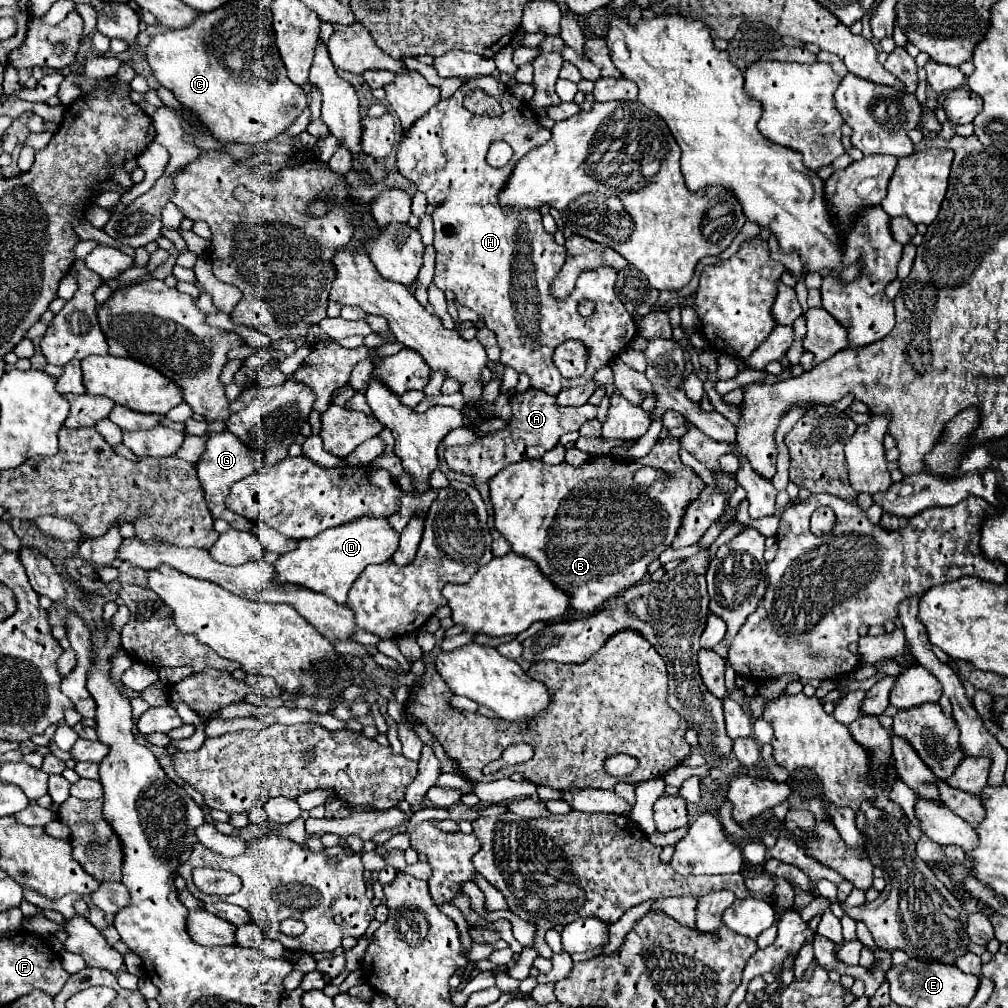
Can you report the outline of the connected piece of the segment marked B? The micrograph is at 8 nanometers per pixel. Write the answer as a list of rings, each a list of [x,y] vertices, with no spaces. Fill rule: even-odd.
[[[673,437],[657,441],[647,457],[631,463],[611,459],[609,455],[591,457],[579,467],[571,467],[567,463],[545,465],[539,459],[533,459],[509,465],[505,471],[489,479],[491,503],[495,507],[495,529],[511,543],[513,553],[533,561],[557,589],[569,595],[569,607],[579,615],[591,615],[605,601],[617,597],[621,591],[643,579],[649,563],[671,545],[677,525],[681,525],[685,503],[693,501],[693,497],[701,493],[701,485],[701,477],[681,463],[679,439]],[[645,465],[665,469],[667,473],[673,473],[673,477],[651,487],[639,487],[633,483],[633,473]]]

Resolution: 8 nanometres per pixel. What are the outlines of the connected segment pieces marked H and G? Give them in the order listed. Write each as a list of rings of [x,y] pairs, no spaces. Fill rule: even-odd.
[[[475,77],[455,91],[449,101],[439,101],[425,117],[417,119],[409,133],[403,133],[403,141],[397,147],[397,167],[437,207],[433,211],[433,247],[437,251],[433,283],[441,291],[451,289],[463,307],[485,319],[485,327],[497,335],[503,365],[529,375],[531,387],[557,395],[563,387],[577,383],[577,379],[563,379],[553,363],[553,351],[563,341],[585,341],[589,347],[585,375],[593,375],[629,347],[635,337],[635,323],[615,295],[617,273],[613,269],[603,267],[581,273],[571,295],[555,299],[551,295],[551,283],[563,267],[565,247],[557,245],[553,235],[543,229],[537,211],[503,213],[497,205],[497,193],[503,189],[515,163],[549,139],[551,131],[501,81]],[[483,85],[487,85],[487,95],[503,101],[501,117],[473,115],[463,107],[467,91],[481,89]],[[495,141],[505,141],[513,147],[511,161],[501,169],[485,161],[487,149]],[[583,299],[595,303],[591,317],[581,317],[577,311]]]
[[[221,431],[221,433],[211,433],[211,435],[209,435],[209,439],[207,439],[207,443],[205,443],[205,451],[203,451],[203,455],[199,457],[199,461],[197,461],[197,477],[199,477],[201,487],[203,487],[203,491],[205,491],[205,501],[207,501],[207,505],[209,505],[211,515],[217,517],[217,519],[225,519],[233,529],[239,529],[239,531],[241,531],[241,529],[253,529],[255,523],[249,521],[249,519],[245,519],[245,517],[241,517],[241,515],[237,515],[237,513],[233,513],[233,511],[227,507],[225,499],[227,499],[227,495],[229,495],[231,483],[235,483],[235,481],[239,481],[239,479],[243,479],[243,477],[255,473],[255,471],[263,465],[263,455],[261,455],[261,453],[259,453],[257,463],[253,461],[253,457],[255,457],[255,455],[249,453],[249,449],[245,449],[245,445],[241,445],[241,441],[239,441],[233,433]]]

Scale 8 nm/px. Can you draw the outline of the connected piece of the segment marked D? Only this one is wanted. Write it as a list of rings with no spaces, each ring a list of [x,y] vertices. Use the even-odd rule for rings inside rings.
[[[361,517],[357,521],[333,527],[315,535],[313,539],[301,539],[297,547],[289,553],[283,553],[275,565],[275,581],[279,585],[299,585],[317,593],[333,597],[337,603],[347,601],[347,593],[359,573],[371,563],[387,561],[397,549],[399,535],[391,529],[387,519]]]

